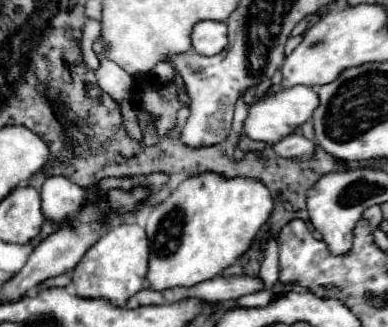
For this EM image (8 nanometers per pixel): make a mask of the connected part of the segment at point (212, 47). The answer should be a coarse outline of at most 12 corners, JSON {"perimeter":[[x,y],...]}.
{"perimeter":[[226,23],[192,27],[192,49],[216,55],[226,47]]}

